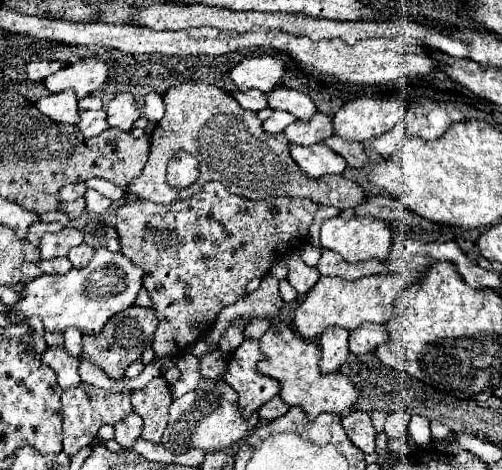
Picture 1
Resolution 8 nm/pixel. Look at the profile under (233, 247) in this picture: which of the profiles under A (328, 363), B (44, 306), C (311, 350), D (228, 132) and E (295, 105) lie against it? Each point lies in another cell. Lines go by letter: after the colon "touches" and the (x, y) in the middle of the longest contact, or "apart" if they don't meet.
A: apart
B: touches (134, 265)
C: apart
D: touches (164, 203)
E: apart

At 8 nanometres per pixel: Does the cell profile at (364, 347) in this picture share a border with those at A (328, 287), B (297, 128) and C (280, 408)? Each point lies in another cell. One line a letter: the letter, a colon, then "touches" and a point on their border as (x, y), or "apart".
A: touches (368, 322)
B: apart
C: apart

